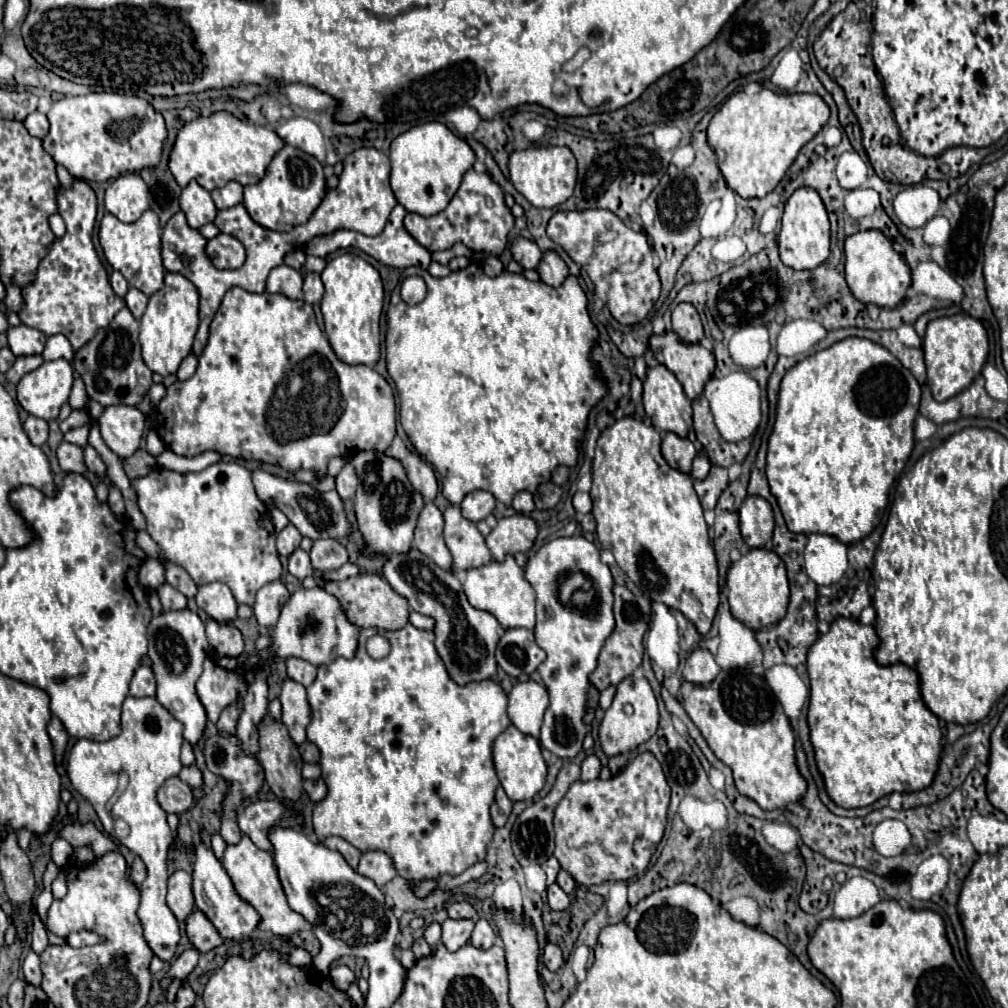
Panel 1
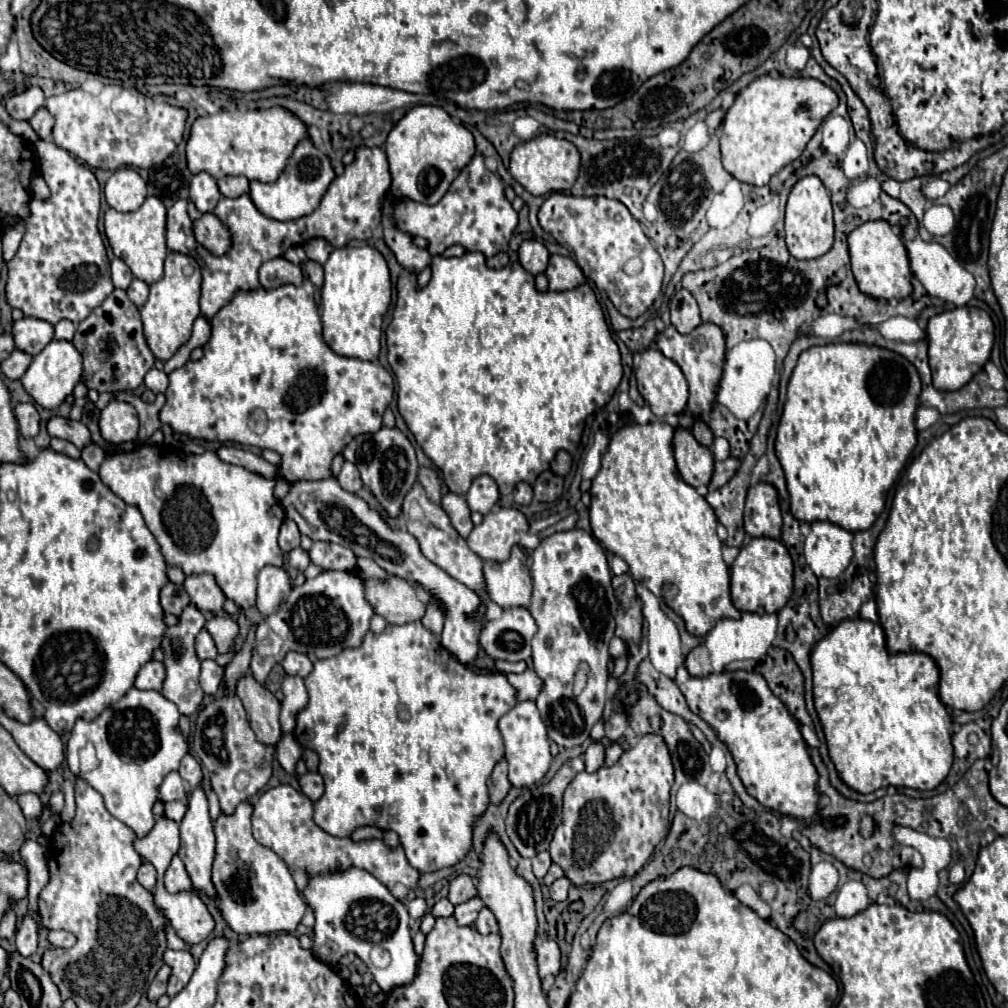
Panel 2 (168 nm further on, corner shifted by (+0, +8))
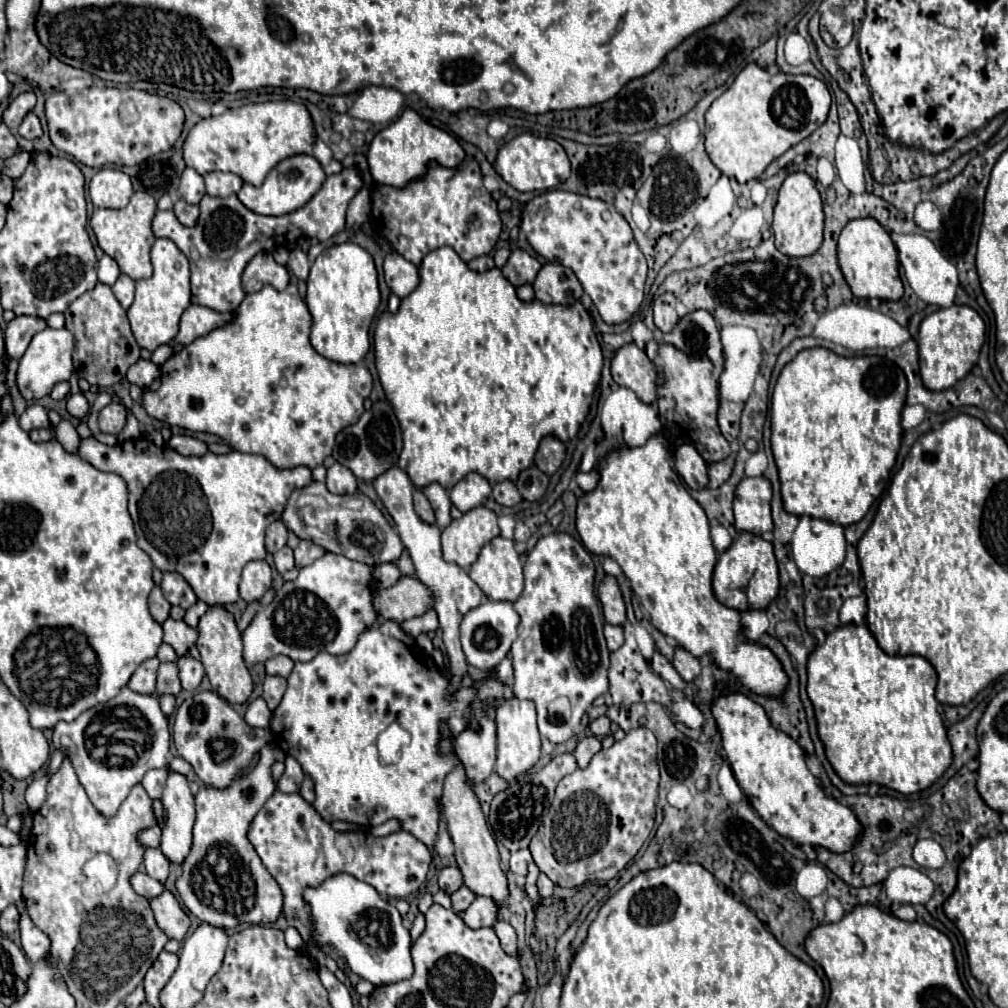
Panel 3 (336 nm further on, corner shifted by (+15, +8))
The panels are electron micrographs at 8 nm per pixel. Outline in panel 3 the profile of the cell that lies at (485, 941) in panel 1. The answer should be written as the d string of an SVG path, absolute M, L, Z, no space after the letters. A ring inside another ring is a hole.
M477 897L469 909L463 913L463 921L471 929L481 929L481 927L493 927L497 921L497 907L491 899Z

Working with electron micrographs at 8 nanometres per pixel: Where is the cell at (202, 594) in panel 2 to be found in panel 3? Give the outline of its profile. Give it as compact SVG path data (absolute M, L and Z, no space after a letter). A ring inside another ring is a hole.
M163 573L163 581L159 585L171 605L179 605L183 609L189 609L197 603L195 591L189 587L189 583L177 575L177 573Z

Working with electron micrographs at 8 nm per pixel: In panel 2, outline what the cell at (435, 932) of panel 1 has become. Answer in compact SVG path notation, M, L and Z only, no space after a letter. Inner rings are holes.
M440 899L434 907L432 907L432 915L434 917L450 917L454 913L454 905L448 899Z

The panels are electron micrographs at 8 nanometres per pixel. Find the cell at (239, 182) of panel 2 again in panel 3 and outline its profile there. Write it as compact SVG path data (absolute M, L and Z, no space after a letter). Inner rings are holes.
M213 171L205 175L205 185L207 185L207 195L211 197L229 197L237 193L243 185L243 181L235 173L223 173L223 171Z

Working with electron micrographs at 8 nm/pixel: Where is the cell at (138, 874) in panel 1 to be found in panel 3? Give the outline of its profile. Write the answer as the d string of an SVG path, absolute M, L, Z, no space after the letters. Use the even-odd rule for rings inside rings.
M137 871L133 877L131 877L131 887L135 893L139 893L141 897L145 899L153 899L157 897L165 887L161 883L157 883L155 879L151 879L147 873L143 871Z

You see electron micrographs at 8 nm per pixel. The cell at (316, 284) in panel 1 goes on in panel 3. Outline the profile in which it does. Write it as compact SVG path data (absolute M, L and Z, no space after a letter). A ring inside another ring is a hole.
M295 249L295 251L289 253L287 267L293 271L293 275L295 275L297 279L303 279L303 281L305 281L307 275L309 275L309 261L307 261L307 255L305 255L303 251L299 251L299 249Z

